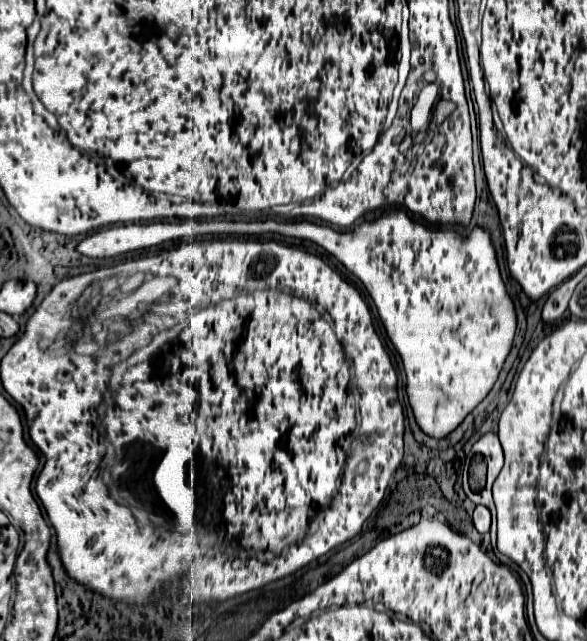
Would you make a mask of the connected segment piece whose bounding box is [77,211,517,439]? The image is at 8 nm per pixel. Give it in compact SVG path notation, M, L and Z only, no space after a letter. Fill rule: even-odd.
M405 211L385 213L373 223L363 223L359 229L335 231L327 225L317 225L311 221L183 221L183 223L127 223L115 225L87 235L77 251L85 257L115 257L127 251L145 249L159 245L163 241L193 237L203 233L241 233L241 235L259 235L259 233L281 233L287 237L309 239L331 255L335 255L353 275L357 275L371 299L377 305L379 317L385 325L385 331L399 351L405 375L407 375L407 395L415 411L419 427L435 437L447 437L491 391L497 375L509 355L513 335L515 335L515 307L503 285L495 249L487 231L475 227L467 239L461 239L453 229L431 229L413 221Z

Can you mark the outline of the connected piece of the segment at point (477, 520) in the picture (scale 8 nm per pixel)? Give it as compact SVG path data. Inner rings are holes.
M477 505L475 507L473 523L475 523L479 533L487 533L489 531L489 527L491 527L491 513L489 513L489 509L485 505Z

